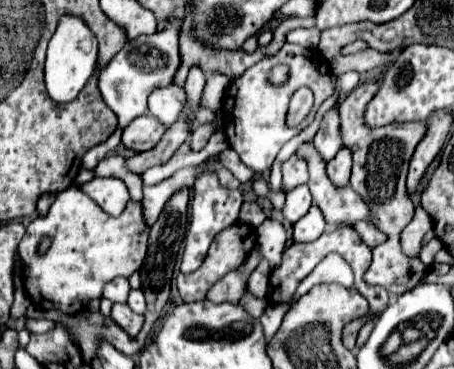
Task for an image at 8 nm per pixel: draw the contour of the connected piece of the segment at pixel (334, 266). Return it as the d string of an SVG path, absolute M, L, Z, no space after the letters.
M337 253L328 254L311 275L305 277L305 281L299 283L293 301L297 301L299 297L303 297L313 285L319 283L339 283L343 287L351 287L353 285L353 271L351 267L345 263L345 259Z

